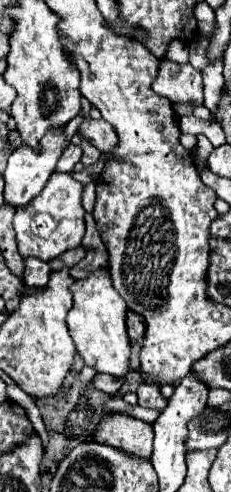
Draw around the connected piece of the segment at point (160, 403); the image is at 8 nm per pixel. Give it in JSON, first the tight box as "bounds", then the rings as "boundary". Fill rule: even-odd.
{"bounds":[138,383,166,411],"boundary":[[[142,383],[138,389],[138,405],[146,407],[146,409],[156,409],[156,411],[164,411],[166,409],[166,399],[160,395],[160,387],[156,385],[146,385]]]}

